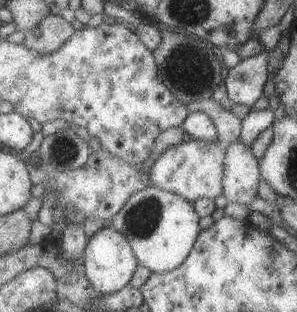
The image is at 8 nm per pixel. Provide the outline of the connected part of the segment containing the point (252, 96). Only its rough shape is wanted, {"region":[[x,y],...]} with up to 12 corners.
{"region":[[271,50],[244,58],[224,83],[234,103],[253,108],[269,81]]}

